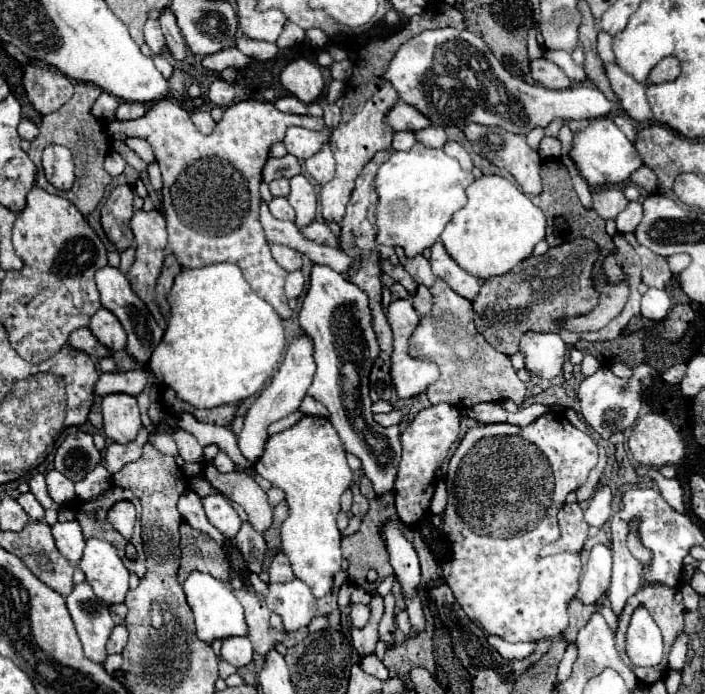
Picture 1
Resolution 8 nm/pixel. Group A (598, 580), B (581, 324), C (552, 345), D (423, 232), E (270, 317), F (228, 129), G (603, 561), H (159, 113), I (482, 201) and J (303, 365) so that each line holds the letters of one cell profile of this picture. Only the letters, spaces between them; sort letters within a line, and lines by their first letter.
A G
B
C
D
E
F H
I
J

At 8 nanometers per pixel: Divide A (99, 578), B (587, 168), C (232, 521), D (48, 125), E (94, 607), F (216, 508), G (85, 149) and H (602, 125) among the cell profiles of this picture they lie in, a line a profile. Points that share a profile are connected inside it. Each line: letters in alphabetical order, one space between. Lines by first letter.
A
B H
C F
D G
E

